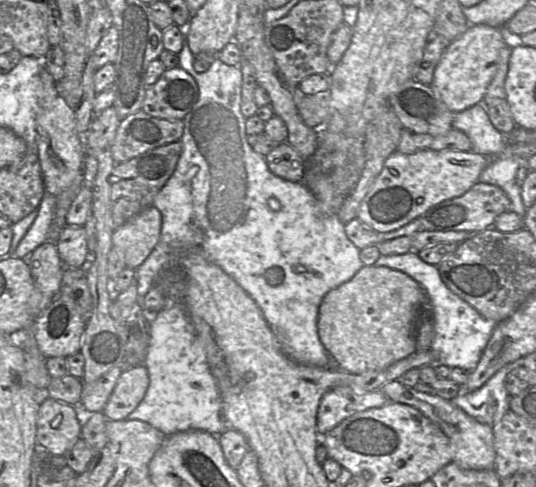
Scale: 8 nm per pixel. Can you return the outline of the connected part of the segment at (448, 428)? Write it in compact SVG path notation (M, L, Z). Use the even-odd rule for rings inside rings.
M399 380L388 382L379 390L385 395L388 401L415 407L435 423L449 438L453 447L453 461L461 468L470 470L493 470L495 468L496 453L493 446L492 426L483 424L467 415L450 400L430 393L417 391L413 387L404 385Z

